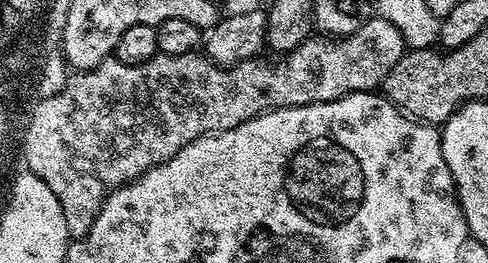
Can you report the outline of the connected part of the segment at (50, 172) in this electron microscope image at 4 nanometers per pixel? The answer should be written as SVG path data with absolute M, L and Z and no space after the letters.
M368 18L356 32L350 33L348 36L320 38L322 40L316 39L309 38L306 42L302 42L302 46L298 46L293 52L287 53L283 58L276 58L273 64L268 60L264 60L265 58L257 58L221 66L208 59L207 55L197 54L196 52L182 54L181 56L162 56L157 54L154 58L150 58L141 64L127 64L115 58L103 60L101 64L94 66L89 72L77 71L75 73L76 77L73 75L60 92L39 101L38 104L40 105L33 110L32 117L28 120L28 129L24 132L22 160L28 163L25 164L27 171L33 172L38 178L42 178L42 182L46 182L46 186L50 186L50 190L58 198L58 206L62 206L62 214L66 218L66 230L69 237L73 241L81 240L90 230L90 226L96 220L97 214L100 213L100 208L112 193L124 187L125 184L130 184L132 181L139 179L140 176L145 176L147 172L151 171L152 168L157 168L159 164L165 164L170 158L174 158L182 149L190 146L196 140L201 140L203 136L214 136L217 132L234 130L238 126L245 124L247 120L253 120L256 116L260 116L264 112L270 112L274 108L325 104L331 100L348 96L352 92L371 92L379 89L387 78L388 71L404 57L406 51L404 36L390 21L381 18L375 18L375 20L374 18Z

